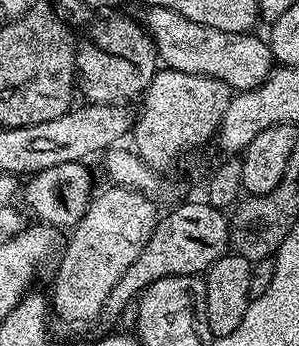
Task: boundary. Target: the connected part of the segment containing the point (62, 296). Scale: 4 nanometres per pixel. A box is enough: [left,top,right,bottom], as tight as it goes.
[52,184,160,326]

